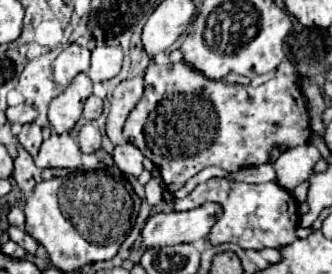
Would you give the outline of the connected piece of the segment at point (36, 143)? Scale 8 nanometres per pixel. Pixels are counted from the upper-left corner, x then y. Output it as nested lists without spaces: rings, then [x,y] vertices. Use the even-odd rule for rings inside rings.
[[[24,124],[22,126],[22,132],[18,134],[18,140],[20,140],[20,144],[32,154],[32,156],[36,156],[38,154],[38,148],[40,148],[40,144],[42,144],[42,128],[38,126],[38,124]]]

